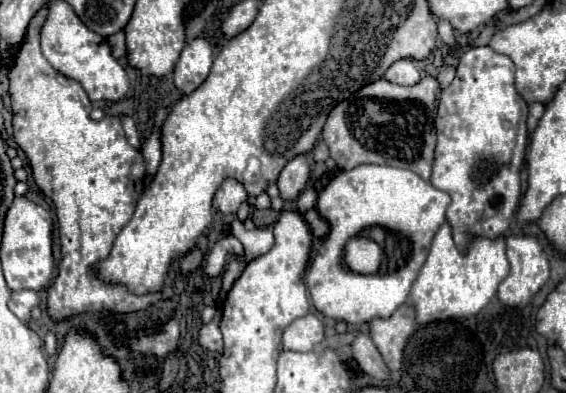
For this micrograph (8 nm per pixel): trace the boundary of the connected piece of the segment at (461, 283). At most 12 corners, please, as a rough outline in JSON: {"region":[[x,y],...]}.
{"region":[[444,224],[412,290],[418,324],[478,314],[508,276],[504,238],[462,254]]}

